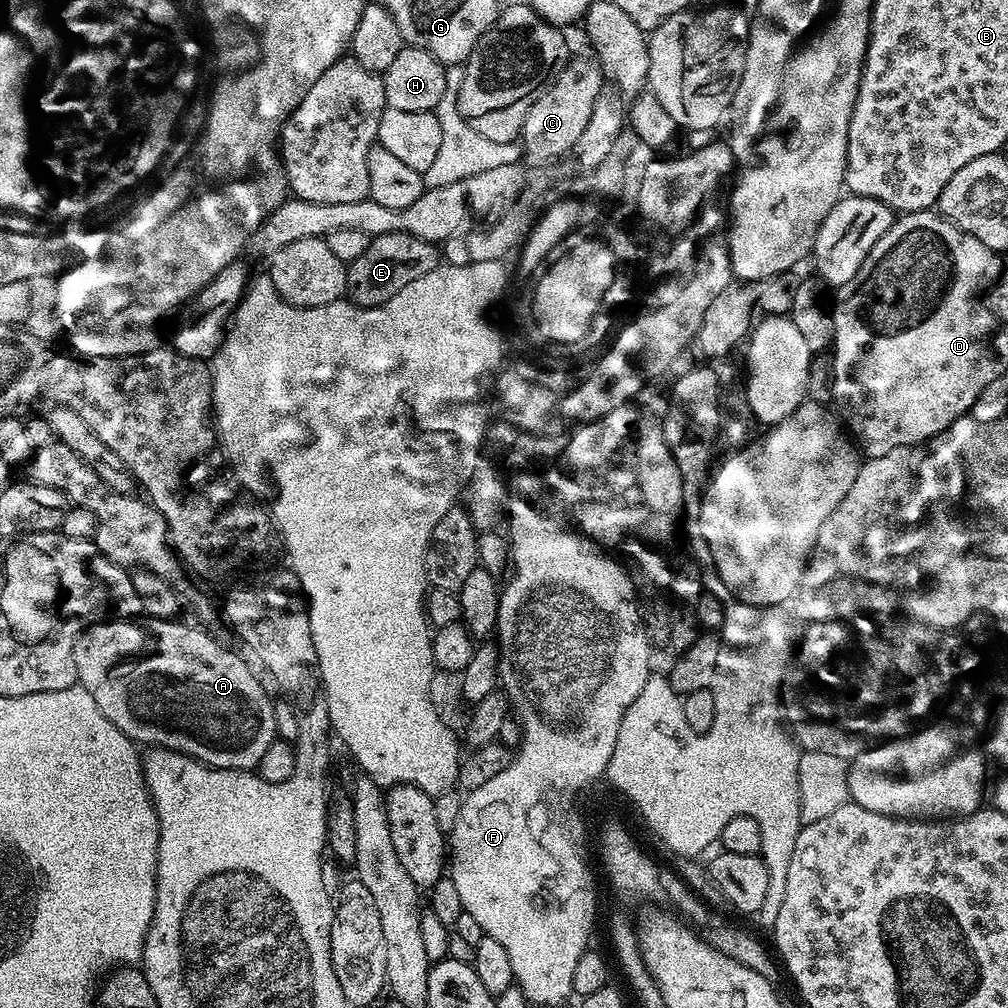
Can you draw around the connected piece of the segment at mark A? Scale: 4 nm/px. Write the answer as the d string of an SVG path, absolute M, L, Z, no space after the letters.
M109 618L101 623L90 625L76 639L74 646L74 666L79 687L86 689L94 698L98 710L102 710L102 714L106 714L106 718L110 718L110 722L114 722L114 726L118 726L118 730L122 730L122 734L126 734L137 745L148 744L147 746L152 748L165 748L208 764L211 768L255 769L262 762L262 754L266 754L266 750L270 750L270 746L278 739L274 722L273 697L268 697L267 690L260 685L260 680L252 673L251 666L238 653L231 652L224 644L219 644L203 627L195 623L183 624L182 621L183 619L180 618L175 620L148 618L143 621L145 624L136 624L140 622L132 618Z

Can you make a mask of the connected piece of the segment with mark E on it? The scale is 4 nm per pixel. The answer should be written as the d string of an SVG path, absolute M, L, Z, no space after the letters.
M391 232L369 239L368 249L357 260L348 265L347 295L351 303L360 308L373 308L385 304L402 286L414 282L414 278L422 278L422 274L430 274L430 270L439 268L442 263L442 252L429 240L414 238L405 232Z

